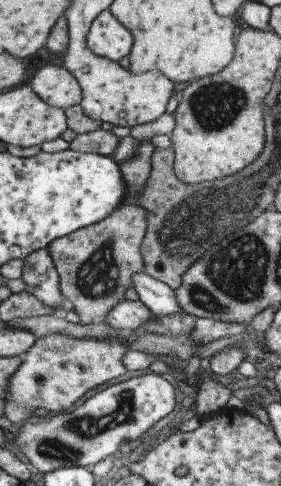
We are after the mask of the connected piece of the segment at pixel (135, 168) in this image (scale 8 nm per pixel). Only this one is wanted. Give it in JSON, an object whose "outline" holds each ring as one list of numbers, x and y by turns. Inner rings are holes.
{"outline":[[149,140,143,141,143,144,137,146,135,156,131,156,129,160,119,164,119,172,123,176,125,182,125,198,121,200,121,204,115,208,115,212,111,212,105,220,79,228,66,236,51,240,47,246,46,252,49,254,53,262,56,274,59,280,59,291,64,298,68,308,73,310,79,317,81,325,89,325,107,316,107,312,121,300,125,300,124,292,131,287,131,276,143,270,143,258,141,258,141,242,145,235,145,210,139,208,135,194,141,194,141,188,145,186,145,180,149,175,149,158,156,150]]}

